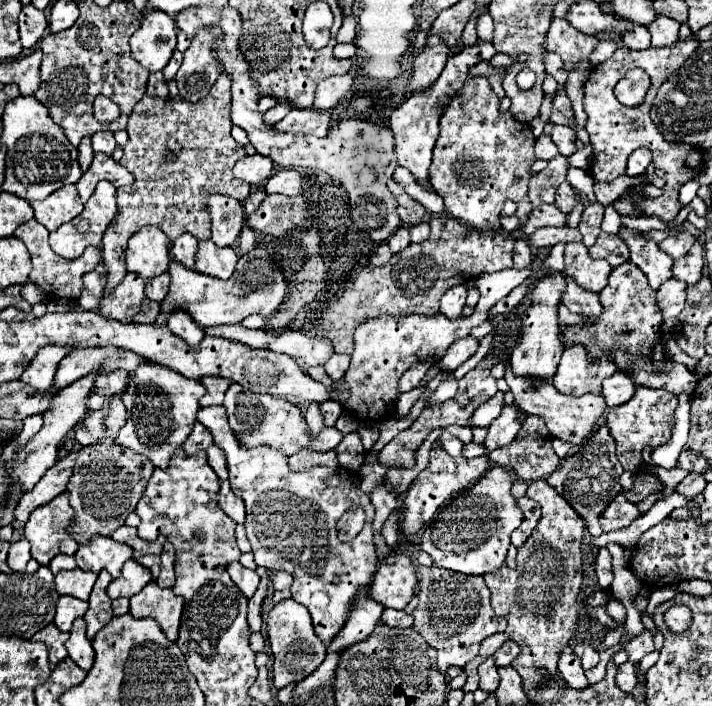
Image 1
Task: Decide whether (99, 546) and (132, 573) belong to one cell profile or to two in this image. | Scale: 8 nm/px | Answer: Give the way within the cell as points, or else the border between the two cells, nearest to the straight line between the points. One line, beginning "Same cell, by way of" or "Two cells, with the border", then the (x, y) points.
Two cells, with the border (113, 579), (117, 579), (118, 577), (120, 577), (124, 563), (127, 563), (131, 558), (133, 558)

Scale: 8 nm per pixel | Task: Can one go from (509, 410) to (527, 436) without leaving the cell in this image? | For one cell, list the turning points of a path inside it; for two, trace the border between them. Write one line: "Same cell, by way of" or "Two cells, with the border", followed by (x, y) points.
Two cells, with the border (487, 454), (490, 454), (494, 449), (499, 449), (512, 443), (518, 431), (520, 431), (520, 427), (522, 427), (524, 417)

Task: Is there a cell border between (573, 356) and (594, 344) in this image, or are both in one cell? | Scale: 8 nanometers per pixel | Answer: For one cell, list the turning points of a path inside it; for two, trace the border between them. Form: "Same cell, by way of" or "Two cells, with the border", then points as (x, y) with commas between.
Two cells, with the border (565, 348), (572, 345), (583, 345), (583, 350), (587, 351), (590, 361), (607, 358), (609, 362), (613, 363), (613, 366), (616, 366), (617, 370)

